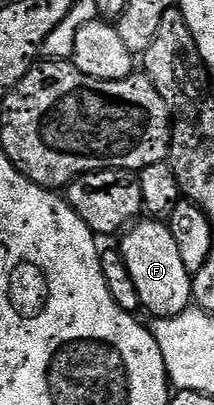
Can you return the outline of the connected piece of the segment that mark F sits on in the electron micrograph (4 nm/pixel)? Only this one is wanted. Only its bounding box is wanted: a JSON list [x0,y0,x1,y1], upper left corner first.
[121,219,193,318]

